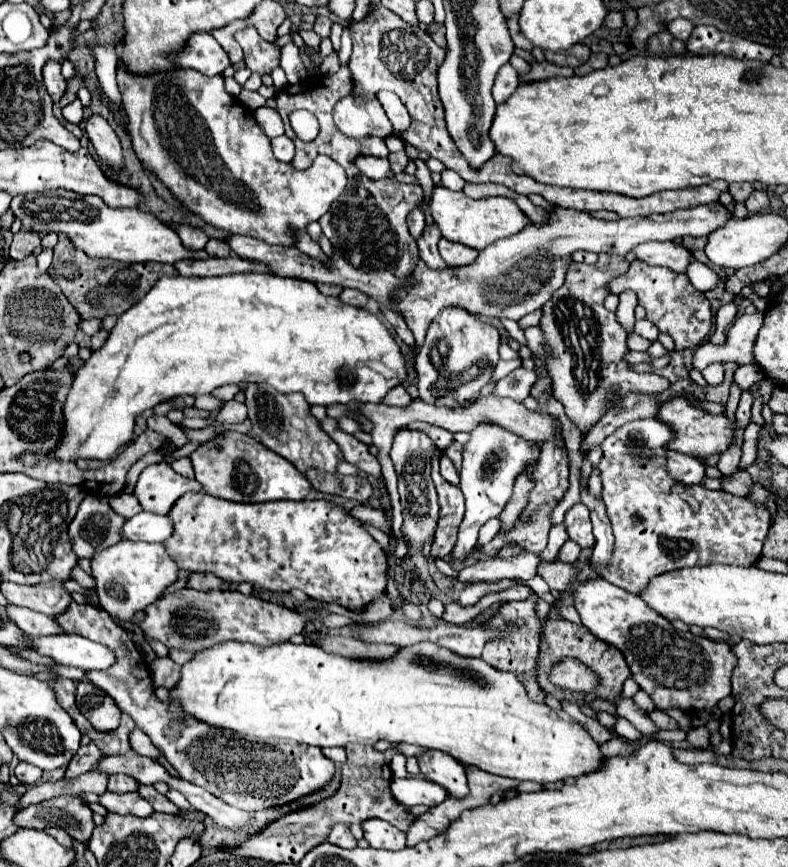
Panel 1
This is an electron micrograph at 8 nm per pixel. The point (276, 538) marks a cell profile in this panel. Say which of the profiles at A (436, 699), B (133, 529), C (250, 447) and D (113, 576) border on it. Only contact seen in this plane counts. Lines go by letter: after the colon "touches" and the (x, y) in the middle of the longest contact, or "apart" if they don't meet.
A: apart
B: touches (174, 528)
C: touches (251, 502)
D: touches (170, 556)

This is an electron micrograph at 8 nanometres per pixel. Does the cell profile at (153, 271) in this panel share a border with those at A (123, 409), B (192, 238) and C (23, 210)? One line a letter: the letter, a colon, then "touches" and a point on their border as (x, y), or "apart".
A: touches (147, 292)
B: apart
C: touches (110, 259)

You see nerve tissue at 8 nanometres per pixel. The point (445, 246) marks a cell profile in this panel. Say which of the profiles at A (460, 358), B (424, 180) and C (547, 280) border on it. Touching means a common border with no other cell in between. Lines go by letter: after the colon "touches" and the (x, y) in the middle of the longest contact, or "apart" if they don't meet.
A: apart
B: apart
C: touches (464, 264)

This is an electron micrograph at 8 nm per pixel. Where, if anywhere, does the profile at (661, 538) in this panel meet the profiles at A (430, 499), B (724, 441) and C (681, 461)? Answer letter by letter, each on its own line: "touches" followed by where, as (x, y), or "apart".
A: apart
B: touches (670, 427)
C: touches (673, 477)

